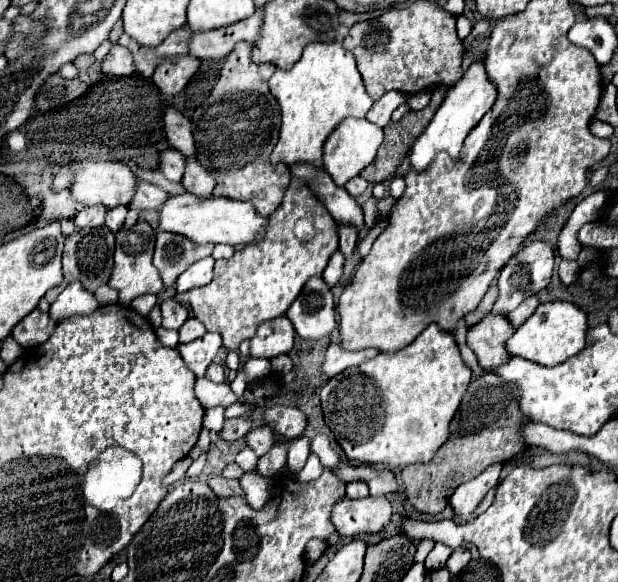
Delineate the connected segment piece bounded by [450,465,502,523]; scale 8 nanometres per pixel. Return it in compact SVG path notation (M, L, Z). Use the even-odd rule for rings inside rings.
M490 465L484 473L480 473L478 477L466 481L464 485L460 485L454 495L450 497L450 507L454 511L456 517L460 517L462 523L470 523L476 519L474 511L480 505L480 501L484 499L484 495L498 485L500 479L500 471L502 465Z

